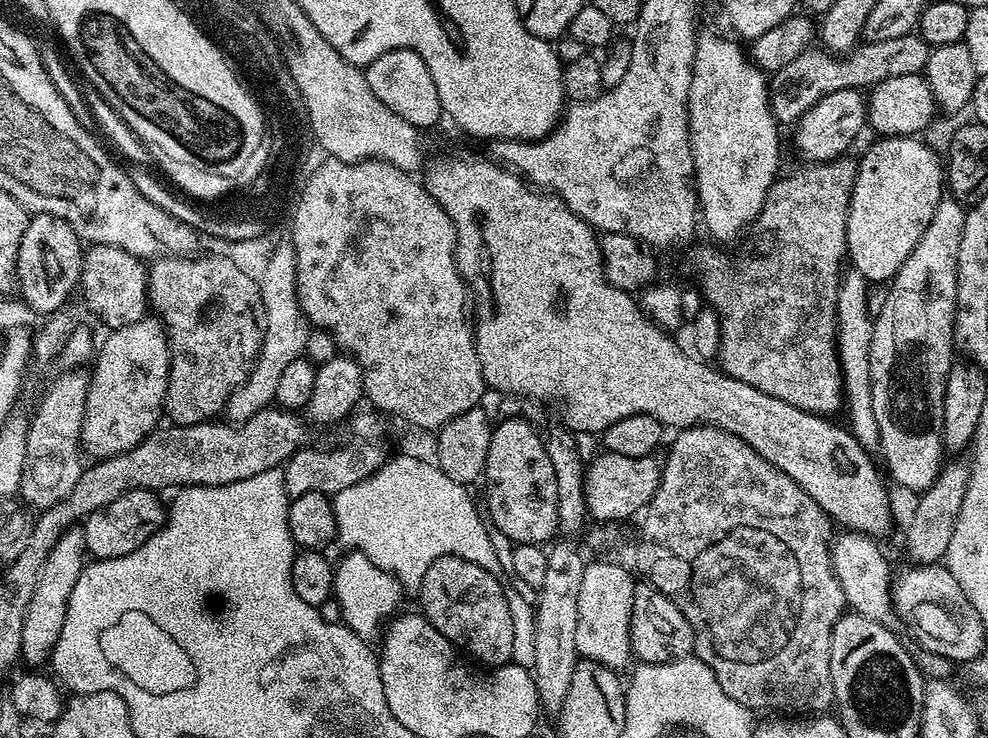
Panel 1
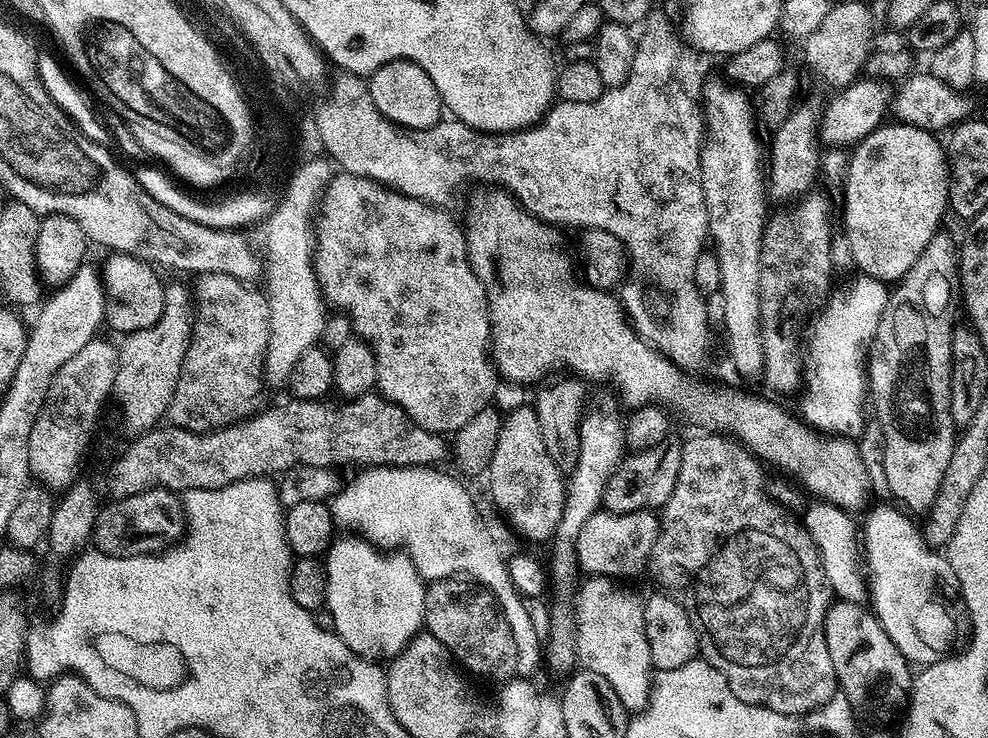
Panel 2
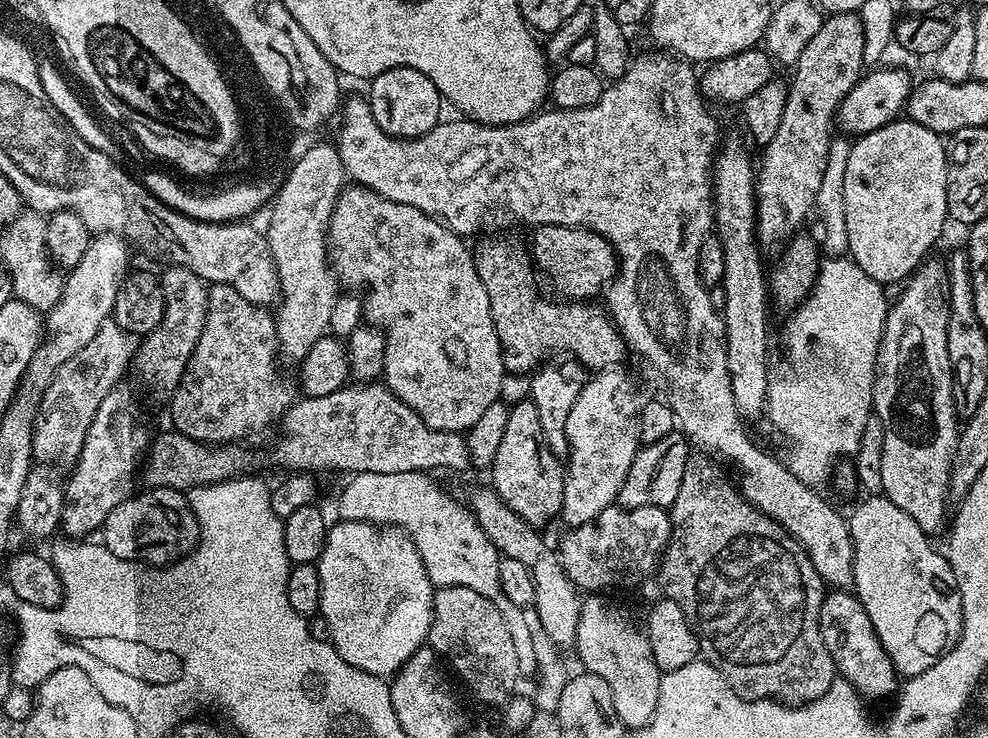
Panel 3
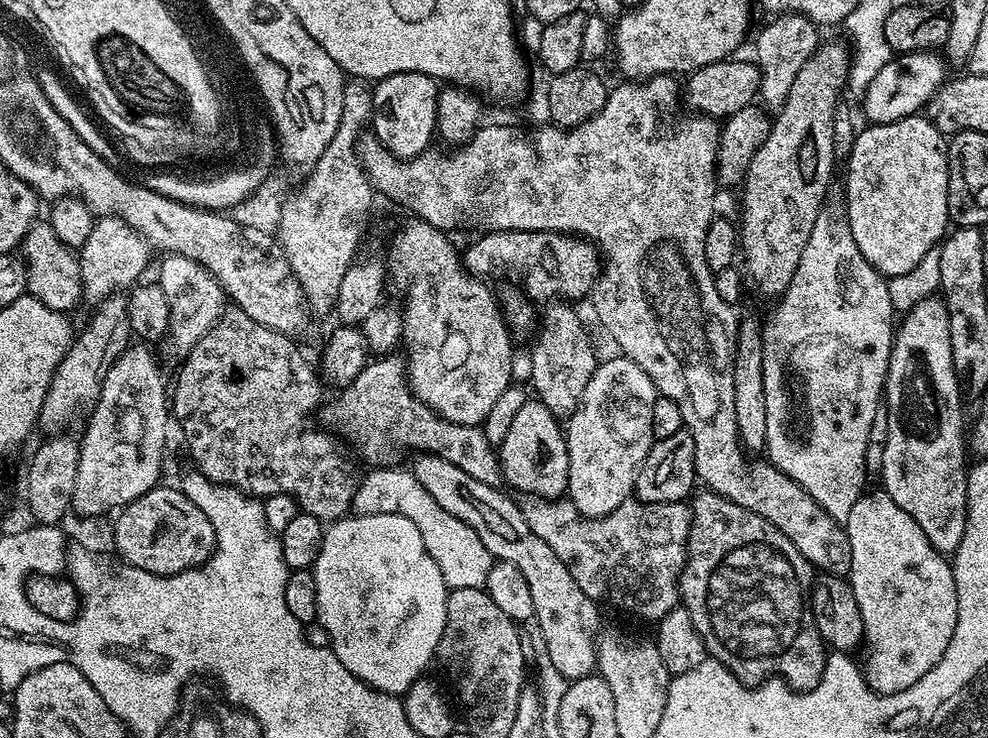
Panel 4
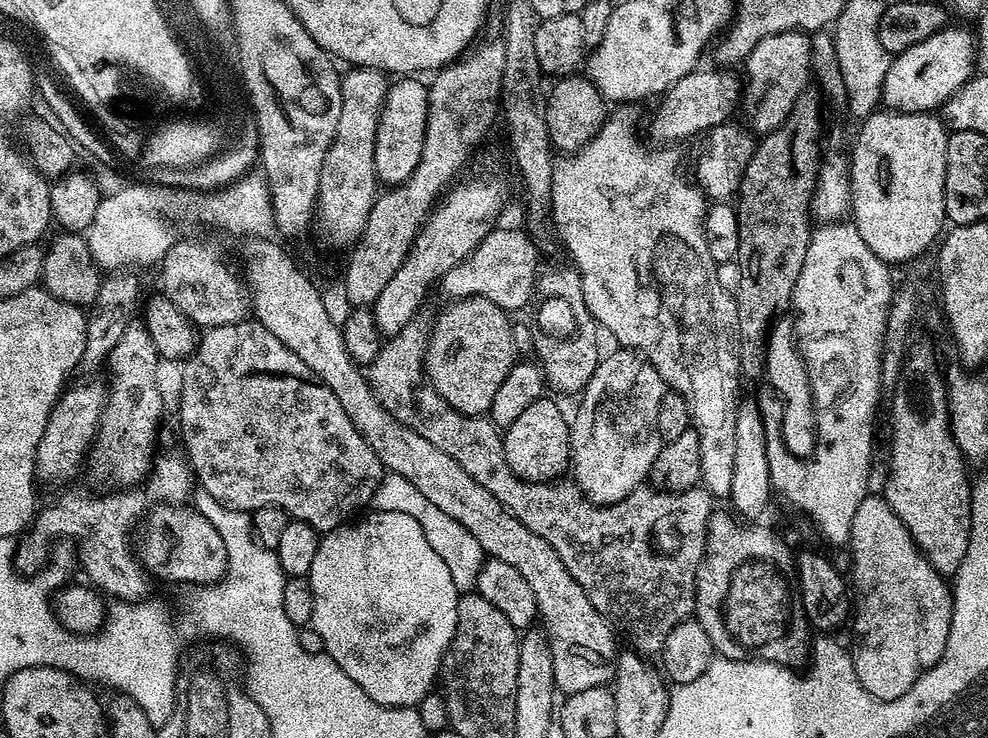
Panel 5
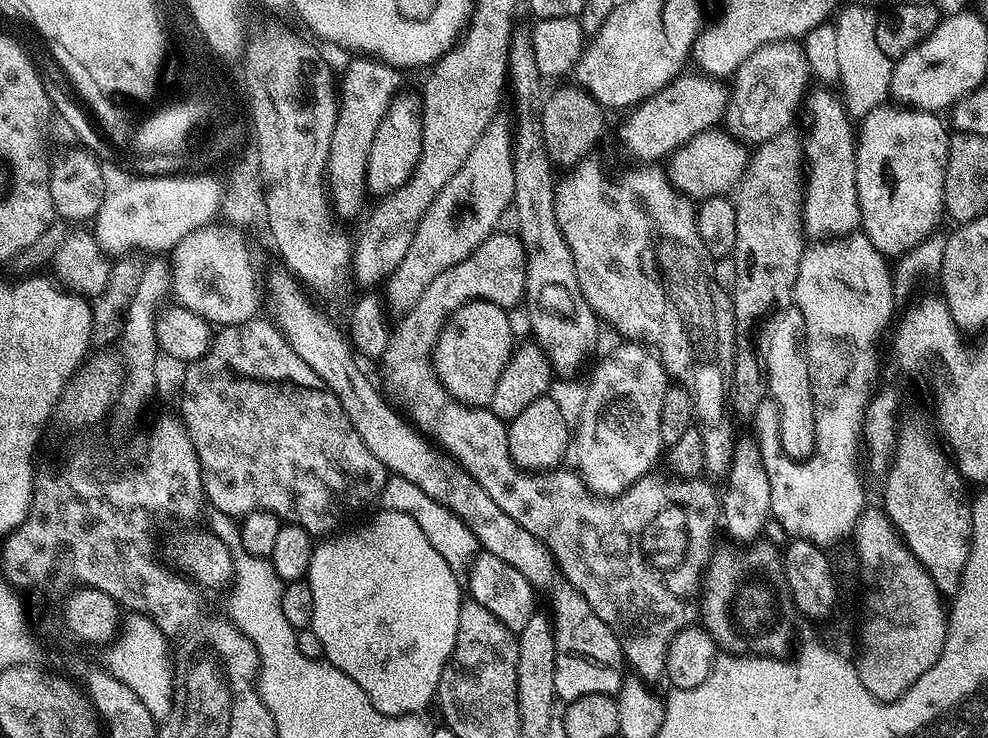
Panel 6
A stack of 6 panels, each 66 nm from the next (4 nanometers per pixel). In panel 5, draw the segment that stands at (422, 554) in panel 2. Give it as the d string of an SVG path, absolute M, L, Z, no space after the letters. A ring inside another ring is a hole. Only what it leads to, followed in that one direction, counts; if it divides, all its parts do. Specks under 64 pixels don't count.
M385 475L383 482L378 486L378 490L372 496L371 507L375 511L398 511L403 514L410 514L418 526L422 526L422 534L426 534L426 542L434 546L434 550L442 557L442 562L446 562L446 567L450 570L450 578L454 578L454 586L457 592L463 594L473 591L478 580L478 574L484 565L486 554L482 546L478 546L478 538L462 526L462 522L454 522L450 514L445 514L443 510L438 510L430 498L420 493L414 487L414 482L406 482L406 478Z

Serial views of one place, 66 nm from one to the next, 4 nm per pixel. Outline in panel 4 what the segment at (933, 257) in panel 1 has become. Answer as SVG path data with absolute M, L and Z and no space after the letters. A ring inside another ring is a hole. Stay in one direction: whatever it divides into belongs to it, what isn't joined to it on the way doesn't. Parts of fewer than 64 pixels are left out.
M939 295L928 296L925 300L920 300L908 312L908 317L904 321L899 321L898 327L894 332L892 341L892 353L888 363L888 373L884 383L884 394L882 397L882 408L886 413L888 411L888 425L884 428L884 449L880 452L880 476L884 479L882 488L888 492L890 498L894 500L918 526L922 526L922 534L936 547L937 552L941 554L955 553L958 542L962 542L964 531L966 530L966 518L968 517L968 472L966 464L964 468L964 456L966 457L966 420L964 424L964 408L960 405L960 396L962 389L960 379L956 377L954 362L952 361L952 351L950 350L950 322L948 321L948 311L944 305L943 299Z

